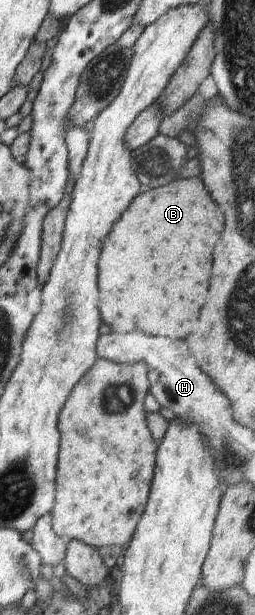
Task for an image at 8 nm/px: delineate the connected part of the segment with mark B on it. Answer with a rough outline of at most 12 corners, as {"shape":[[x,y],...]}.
{"shape":[[199,178],[140,192],[100,248],[115,332],[193,334],[223,210]]}

